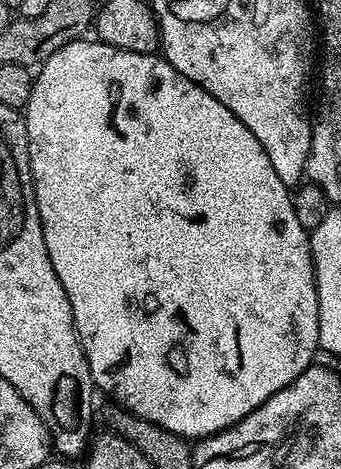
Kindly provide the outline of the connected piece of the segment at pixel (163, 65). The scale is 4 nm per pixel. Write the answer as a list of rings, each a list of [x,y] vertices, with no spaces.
[[[79,39],[68,43],[64,47],[60,47],[60,51],[56,51],[48,60],[42,62],[34,79],[32,95],[24,110],[26,130],[28,131],[30,174],[34,180],[34,194],[42,220],[44,243],[48,247],[48,259],[52,259],[52,267],[68,295],[74,326],[78,332],[84,355],[88,359],[88,371],[92,371],[92,379],[97,392],[99,394],[107,393],[114,400],[112,402],[115,406],[125,409],[144,421],[151,421],[154,425],[159,425],[180,437],[187,439],[211,437],[214,433],[232,427],[252,411],[256,411],[256,407],[260,407],[272,395],[276,395],[276,391],[288,387],[288,383],[292,383],[292,379],[299,377],[315,360],[314,352],[319,352],[318,288],[314,278],[314,260],[310,254],[310,235],[305,228],[302,230],[302,221],[298,218],[297,211],[294,210],[293,199],[290,198],[291,190],[280,179],[280,175],[276,175],[276,170],[272,168],[272,159],[268,159],[264,147],[260,147],[260,139],[256,139],[256,135],[252,135],[252,131],[248,131],[248,127],[244,127],[244,123],[240,123],[240,119],[236,119],[236,115],[232,115],[232,111],[228,111],[228,107],[224,107],[224,103],[220,103],[220,99],[216,99],[211,93],[204,91],[204,87],[192,83],[192,79],[180,75],[180,71],[176,71],[176,67],[172,67],[165,57],[158,53],[124,51],[120,47],[105,45],[103,41],[97,39],[86,40]]]

